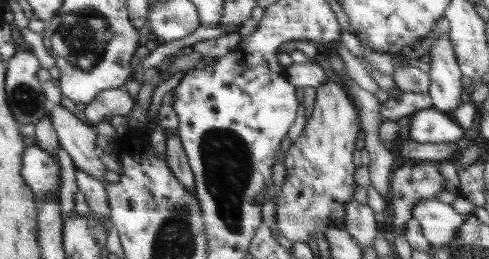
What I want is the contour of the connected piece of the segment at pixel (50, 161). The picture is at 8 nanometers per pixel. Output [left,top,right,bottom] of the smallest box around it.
[22,145,61,201]

